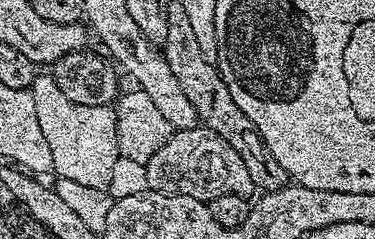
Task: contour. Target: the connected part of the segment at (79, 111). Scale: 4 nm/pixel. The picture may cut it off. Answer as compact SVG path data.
M38 72L29 86L29 92L36 103L36 116L44 131L44 140L48 143L62 142L62 150L60 146L60 152L52 156L53 173L64 180L76 180L87 188L106 190L112 179L112 166L119 157L117 113L110 106L85 106L68 100L50 72Z

